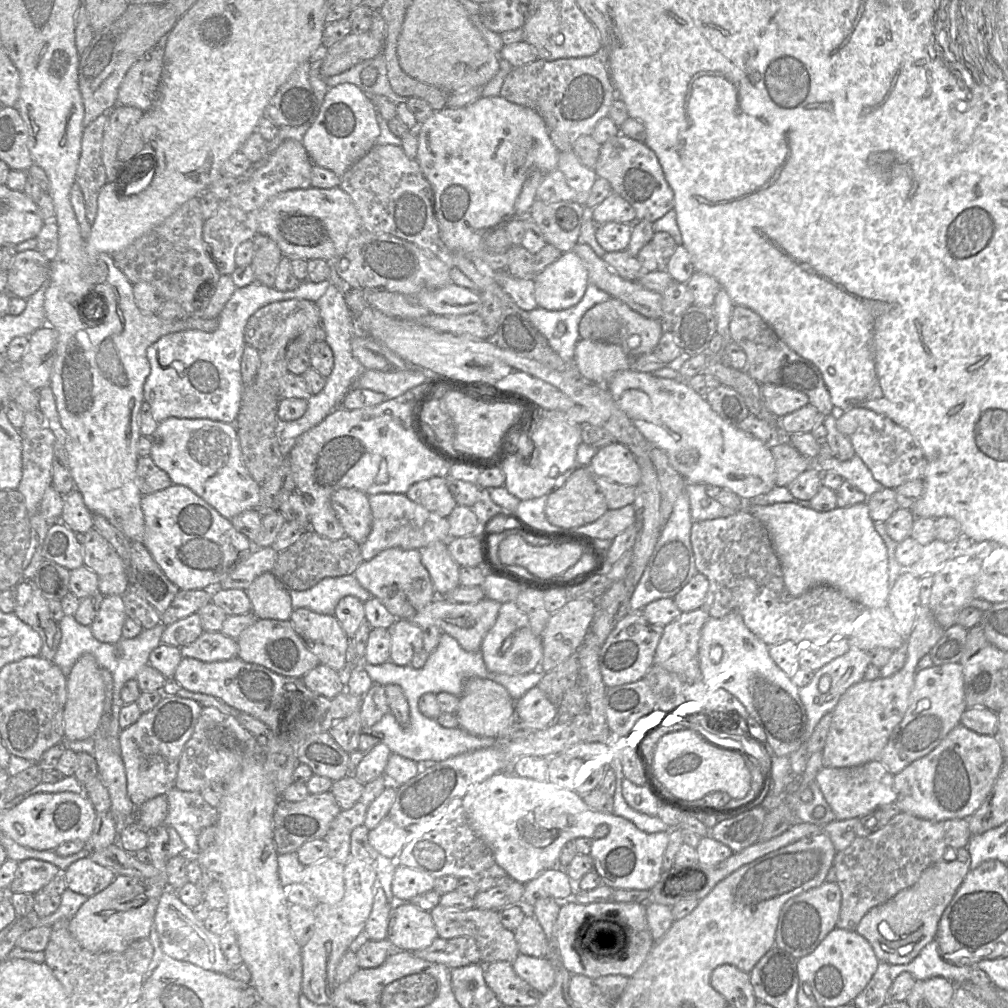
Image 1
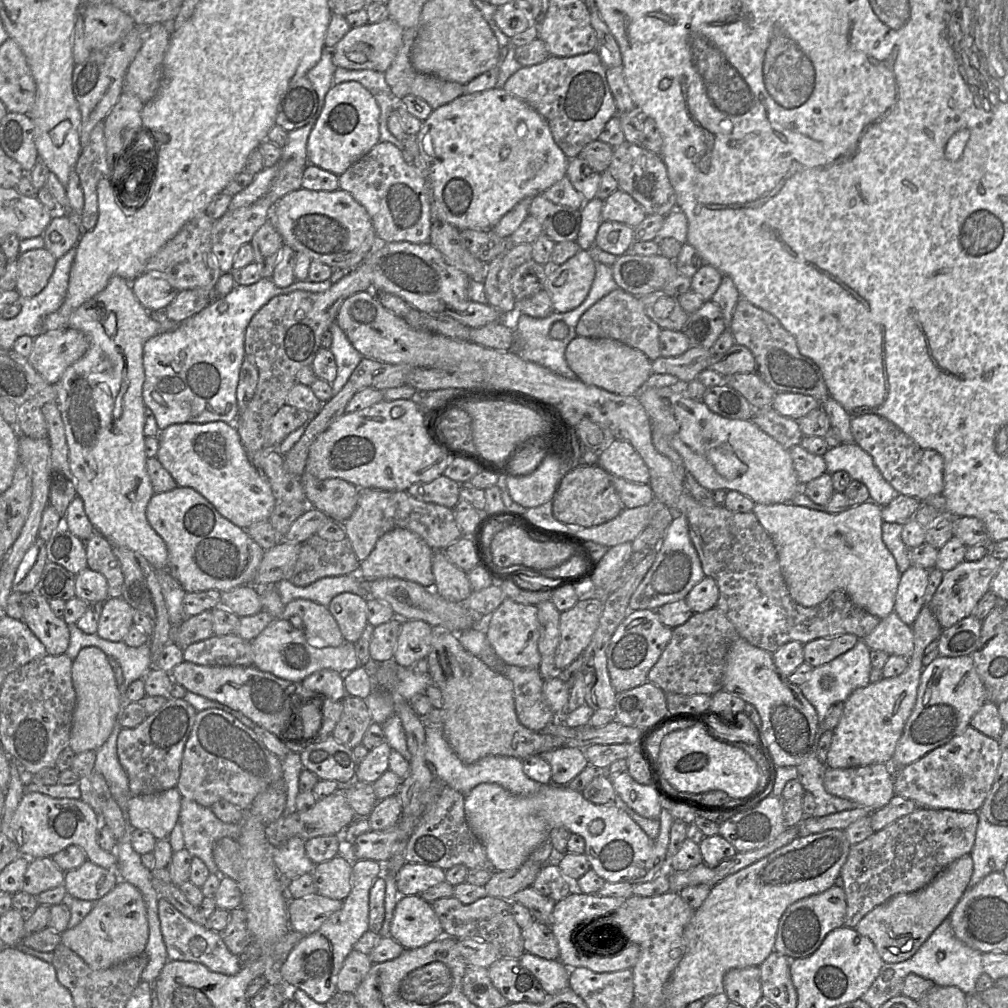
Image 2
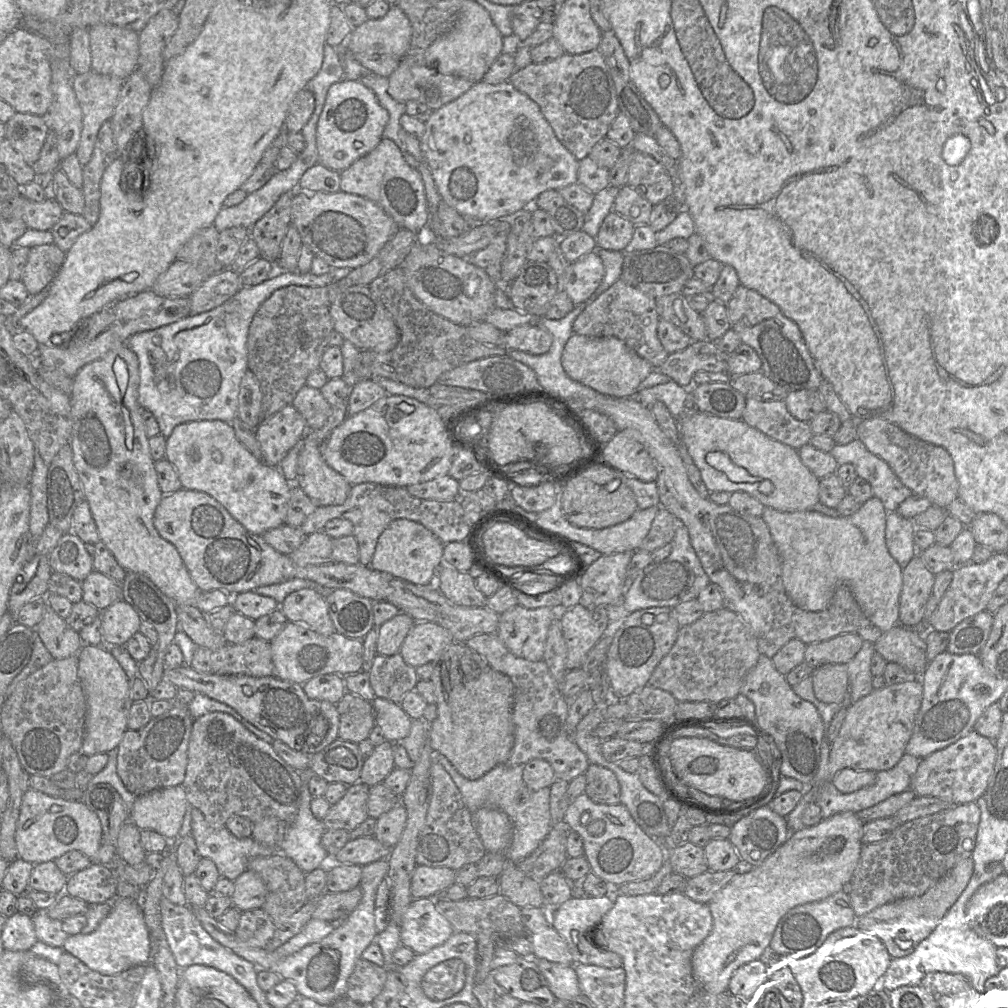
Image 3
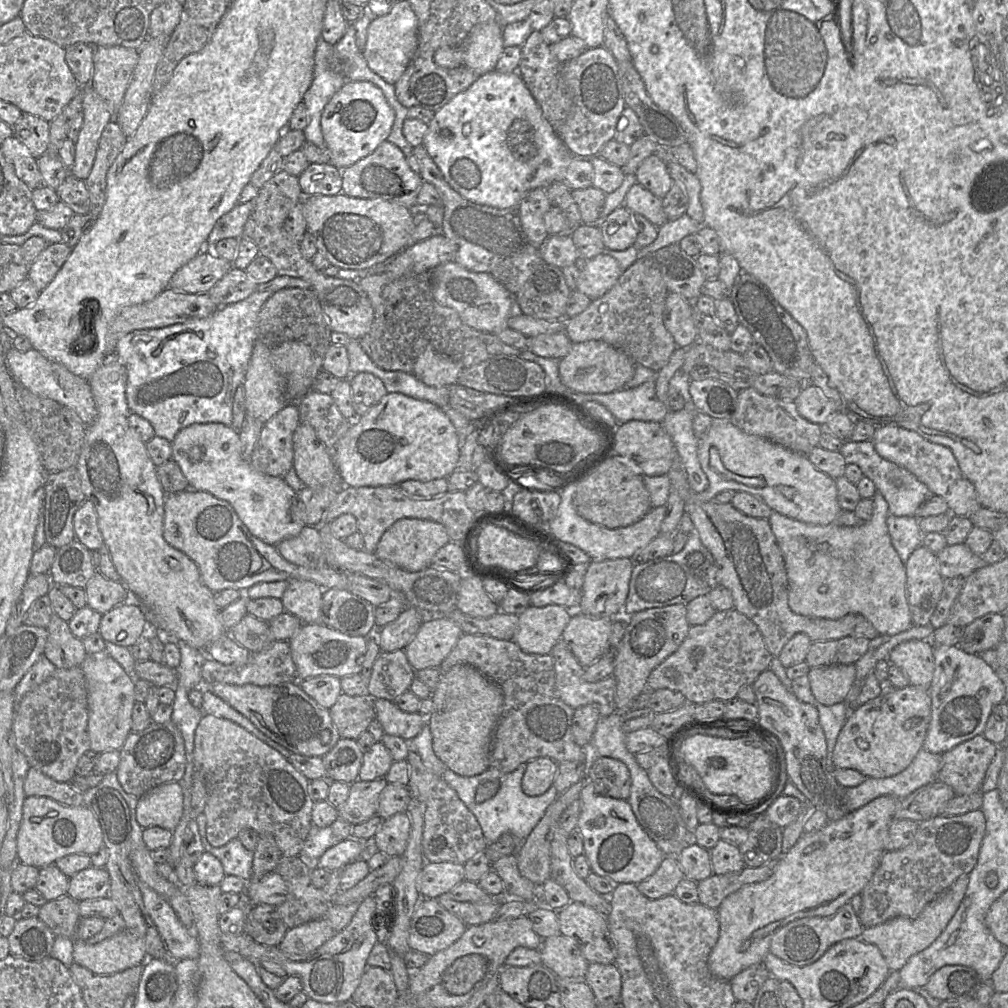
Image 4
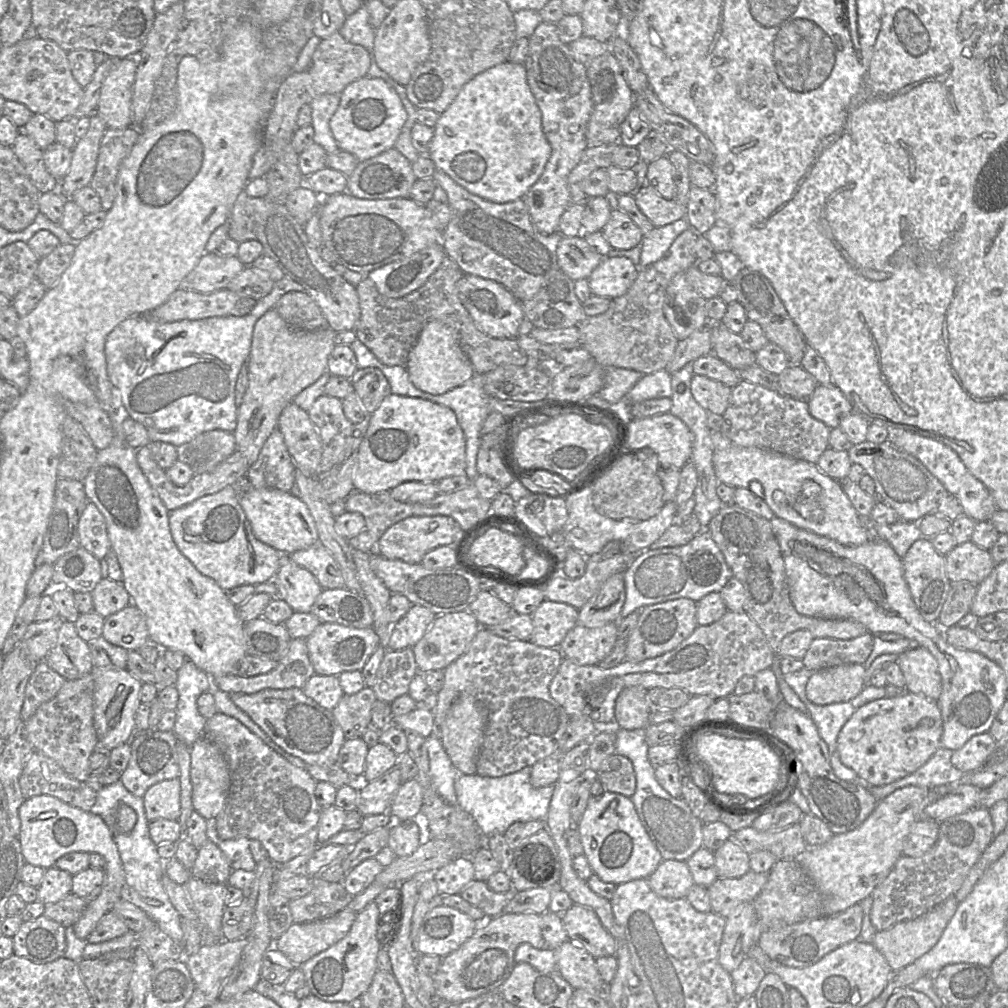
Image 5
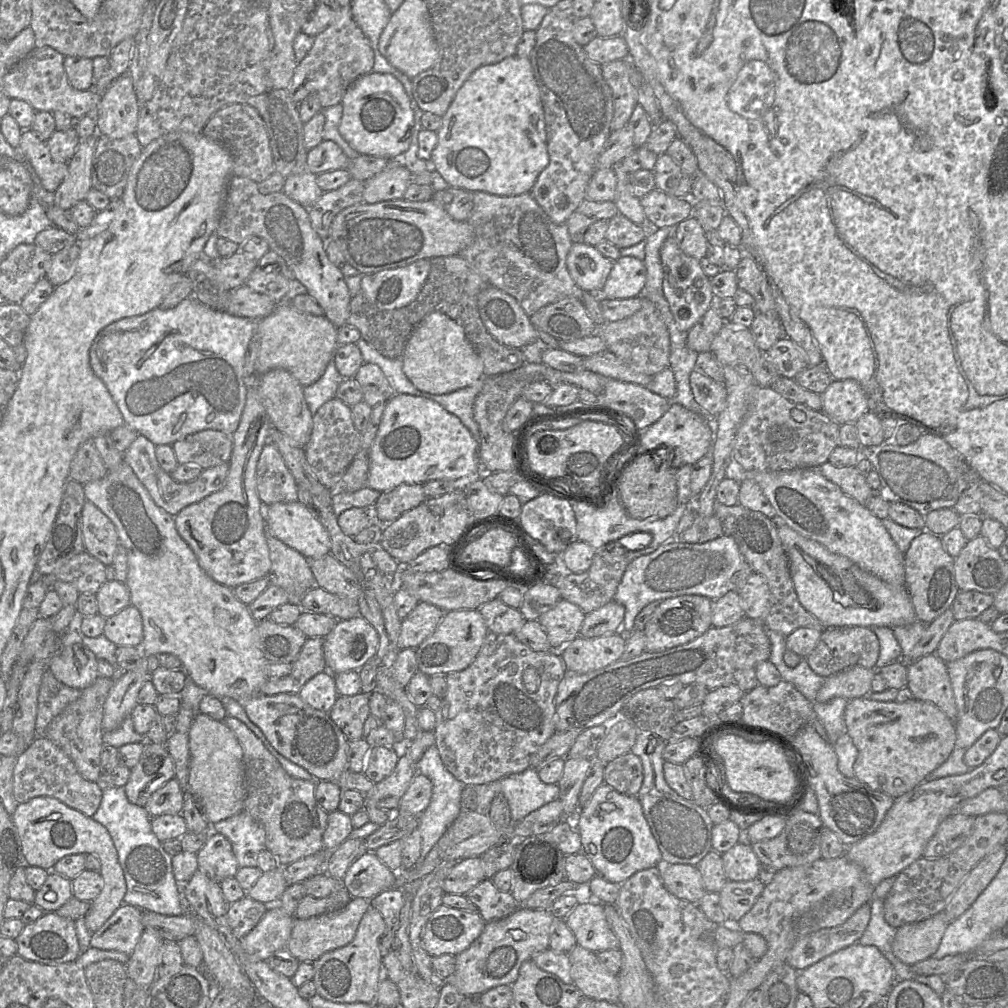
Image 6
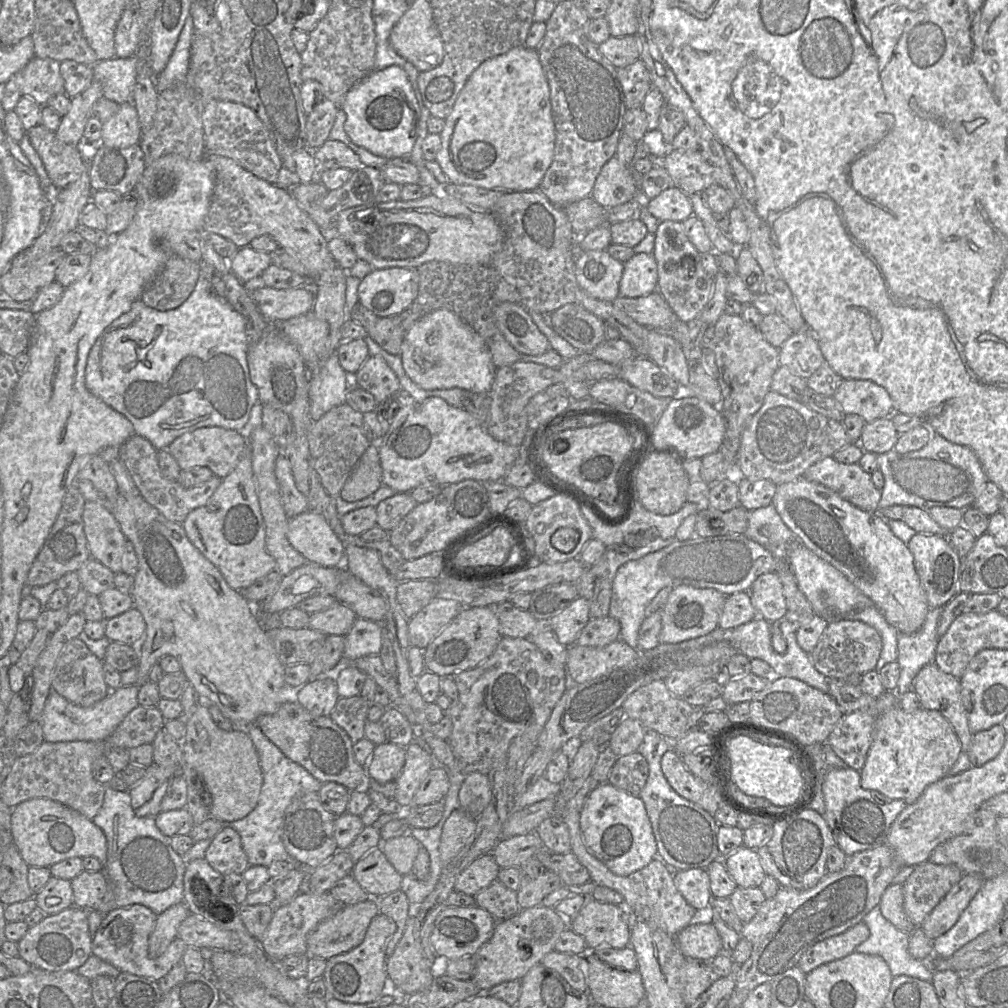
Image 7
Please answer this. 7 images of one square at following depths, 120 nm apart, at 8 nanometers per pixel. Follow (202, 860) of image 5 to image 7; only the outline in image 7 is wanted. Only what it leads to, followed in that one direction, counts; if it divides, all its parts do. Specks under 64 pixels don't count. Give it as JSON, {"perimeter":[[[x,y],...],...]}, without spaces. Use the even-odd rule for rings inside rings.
{"perimeter":[[[224,827],[212,838],[204,858],[223,876],[229,873],[242,874],[250,866],[240,835],[230,827]]]}

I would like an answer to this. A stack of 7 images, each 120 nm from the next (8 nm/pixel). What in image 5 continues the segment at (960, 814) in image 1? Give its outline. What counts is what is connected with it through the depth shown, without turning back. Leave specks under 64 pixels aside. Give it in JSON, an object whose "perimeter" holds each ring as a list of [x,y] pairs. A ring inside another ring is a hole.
{"perimeter":[[[989,732],[974,735],[951,756],[952,765],[963,773],[970,773],[983,767],[993,755],[999,743]]]}

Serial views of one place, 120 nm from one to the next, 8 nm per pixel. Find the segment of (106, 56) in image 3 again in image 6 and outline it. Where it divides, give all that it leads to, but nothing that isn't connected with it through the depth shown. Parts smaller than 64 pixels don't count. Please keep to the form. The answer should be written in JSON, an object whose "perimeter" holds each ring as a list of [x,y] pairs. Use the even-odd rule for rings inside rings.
{"perimeter":[[[122,74],[102,93],[94,112],[98,135],[121,139],[135,134],[140,106],[131,77]]]}

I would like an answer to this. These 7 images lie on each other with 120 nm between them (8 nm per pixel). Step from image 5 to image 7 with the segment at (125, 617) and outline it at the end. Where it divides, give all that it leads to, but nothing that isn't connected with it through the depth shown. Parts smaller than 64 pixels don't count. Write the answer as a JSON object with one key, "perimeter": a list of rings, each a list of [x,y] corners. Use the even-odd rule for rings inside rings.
{"perimeter":[[[136,607],[105,621],[105,636],[112,642],[131,646],[144,637],[145,630],[144,618]]]}

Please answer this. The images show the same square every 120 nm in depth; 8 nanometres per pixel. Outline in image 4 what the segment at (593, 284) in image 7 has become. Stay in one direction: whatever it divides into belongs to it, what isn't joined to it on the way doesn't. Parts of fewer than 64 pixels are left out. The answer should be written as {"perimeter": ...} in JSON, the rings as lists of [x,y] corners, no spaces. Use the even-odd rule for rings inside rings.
{"perimeter":[[[550,235],[539,251],[544,262],[558,268],[582,263],[572,237],[568,235]]]}

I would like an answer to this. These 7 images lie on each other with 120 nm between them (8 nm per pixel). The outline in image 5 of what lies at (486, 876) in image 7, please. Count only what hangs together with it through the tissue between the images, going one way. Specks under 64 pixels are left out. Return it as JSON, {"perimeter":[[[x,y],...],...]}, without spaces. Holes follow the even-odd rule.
{"perimeter":[[[460,856],[432,874],[440,895],[459,894],[474,878],[471,857]]]}

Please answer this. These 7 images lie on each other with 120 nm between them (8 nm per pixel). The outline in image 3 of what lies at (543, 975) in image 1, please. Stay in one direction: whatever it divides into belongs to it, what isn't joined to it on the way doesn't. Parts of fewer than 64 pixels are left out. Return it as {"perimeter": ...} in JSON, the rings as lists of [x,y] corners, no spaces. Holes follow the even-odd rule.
{"perimeter":[[[536,959],[557,1001],[567,1001],[582,995],[573,965],[562,965],[545,959]]]}

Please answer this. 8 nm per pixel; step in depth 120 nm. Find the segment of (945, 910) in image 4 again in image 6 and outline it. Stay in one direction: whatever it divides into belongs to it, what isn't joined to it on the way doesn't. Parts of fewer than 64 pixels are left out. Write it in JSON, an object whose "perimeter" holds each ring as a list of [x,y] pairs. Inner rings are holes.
{"perimeter":[[[941,911],[926,920],[896,928],[892,942],[894,955],[908,966],[932,958],[948,925]]]}

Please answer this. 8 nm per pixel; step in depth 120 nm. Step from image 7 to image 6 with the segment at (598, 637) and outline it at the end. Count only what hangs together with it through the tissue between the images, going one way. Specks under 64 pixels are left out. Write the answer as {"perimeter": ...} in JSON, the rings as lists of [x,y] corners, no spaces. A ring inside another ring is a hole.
{"perimeter":[[[612,600],[601,608],[585,615],[579,635],[584,638],[594,638],[605,634],[613,634],[618,628],[621,628],[624,613],[624,606]]]}

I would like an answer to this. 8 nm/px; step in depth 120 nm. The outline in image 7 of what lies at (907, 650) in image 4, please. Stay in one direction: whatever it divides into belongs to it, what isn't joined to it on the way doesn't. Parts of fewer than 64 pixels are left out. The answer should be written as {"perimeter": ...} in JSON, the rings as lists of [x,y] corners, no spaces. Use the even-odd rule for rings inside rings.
{"perimeter":[[[933,662],[919,670],[912,689],[917,693],[922,708],[939,711],[949,721],[962,745],[962,751],[969,751],[973,734],[962,702],[959,679],[943,672]]]}

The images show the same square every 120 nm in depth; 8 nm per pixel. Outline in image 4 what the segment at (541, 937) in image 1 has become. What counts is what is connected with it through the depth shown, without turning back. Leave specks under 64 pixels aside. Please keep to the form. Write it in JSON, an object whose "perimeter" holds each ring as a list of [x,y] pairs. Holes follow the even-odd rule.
{"perimeter":[[[557,934],[543,939],[539,949],[541,964],[563,978],[584,980],[589,962],[578,943],[571,937]]]}

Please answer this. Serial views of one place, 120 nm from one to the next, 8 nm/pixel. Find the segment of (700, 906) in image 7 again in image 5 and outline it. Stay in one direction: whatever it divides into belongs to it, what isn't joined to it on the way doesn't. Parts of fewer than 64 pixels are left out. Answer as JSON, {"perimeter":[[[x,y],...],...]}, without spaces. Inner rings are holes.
{"perimeter":[[[663,860],[647,878],[650,888],[667,899],[685,898],[695,884],[686,861]]]}

